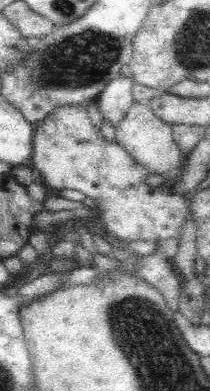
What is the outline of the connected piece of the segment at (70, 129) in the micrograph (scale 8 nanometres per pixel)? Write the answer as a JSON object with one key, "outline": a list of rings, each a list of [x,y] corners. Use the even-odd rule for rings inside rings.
{"outline":[[[66,105],[54,108],[48,116],[34,123],[32,136],[32,151],[34,166],[41,175],[39,179],[52,193],[59,193],[64,188],[74,188],[83,192],[86,197],[97,201],[95,208],[98,214],[94,220],[86,220],[89,227],[94,225],[104,232],[104,237],[110,240],[119,239],[122,242],[132,240],[148,240],[157,242],[170,238],[179,232],[189,214],[190,198],[178,193],[166,194],[164,190],[146,185],[144,179],[150,175],[144,167],[134,163],[132,157],[115,139],[106,140],[96,129],[88,117],[87,107],[84,105]]]}

